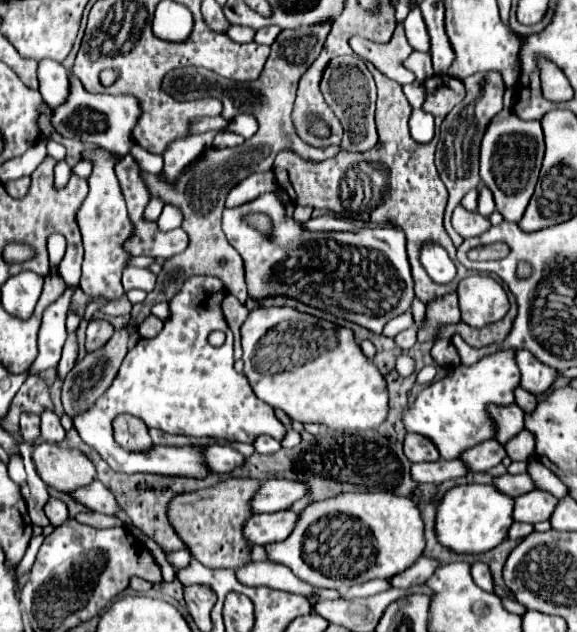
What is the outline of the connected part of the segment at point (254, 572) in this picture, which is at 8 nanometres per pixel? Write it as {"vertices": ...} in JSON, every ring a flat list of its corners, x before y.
{"vertices":[[249,562,243,568,239,568,235,576,245,586,267,586,267,588,277,588,291,594,307,596,307,598,311,598,311,594,317,594,319,600,341,598,341,592,317,590,311,584,305,584,303,580,299,580,287,566,281,566,275,562]]}

